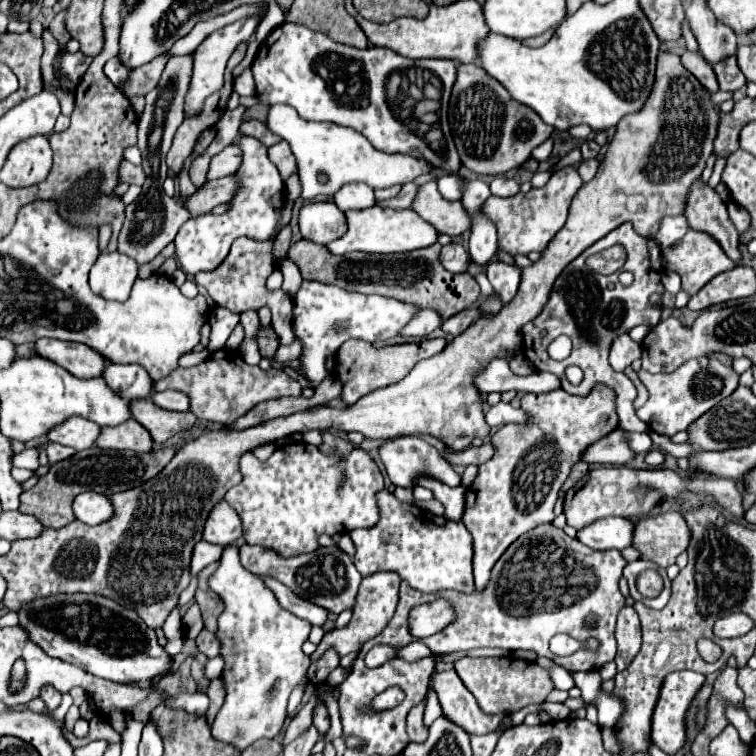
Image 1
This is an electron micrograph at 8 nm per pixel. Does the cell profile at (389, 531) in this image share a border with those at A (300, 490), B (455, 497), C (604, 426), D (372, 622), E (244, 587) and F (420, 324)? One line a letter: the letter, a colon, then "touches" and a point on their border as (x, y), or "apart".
A: touches (373, 525)
B: touches (451, 519)
C: touches (473, 551)
D: touches (384, 571)
E: apart
F: apart

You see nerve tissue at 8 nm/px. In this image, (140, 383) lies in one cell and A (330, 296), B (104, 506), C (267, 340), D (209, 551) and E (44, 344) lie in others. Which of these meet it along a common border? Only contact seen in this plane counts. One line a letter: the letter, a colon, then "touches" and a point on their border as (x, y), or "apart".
A: apart
B: apart
C: apart
D: apart
E: touches (103, 368)

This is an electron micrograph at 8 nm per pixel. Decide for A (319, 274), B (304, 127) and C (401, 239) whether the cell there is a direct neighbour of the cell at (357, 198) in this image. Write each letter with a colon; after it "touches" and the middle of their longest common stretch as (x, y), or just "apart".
A: apart
B: touches (352, 182)
C: touches (359, 209)

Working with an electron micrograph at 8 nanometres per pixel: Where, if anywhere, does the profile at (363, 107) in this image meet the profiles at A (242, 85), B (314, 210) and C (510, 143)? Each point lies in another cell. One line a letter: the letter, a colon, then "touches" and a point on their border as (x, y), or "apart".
A: touches (253, 80)
B: apart
C: touches (447, 116)

